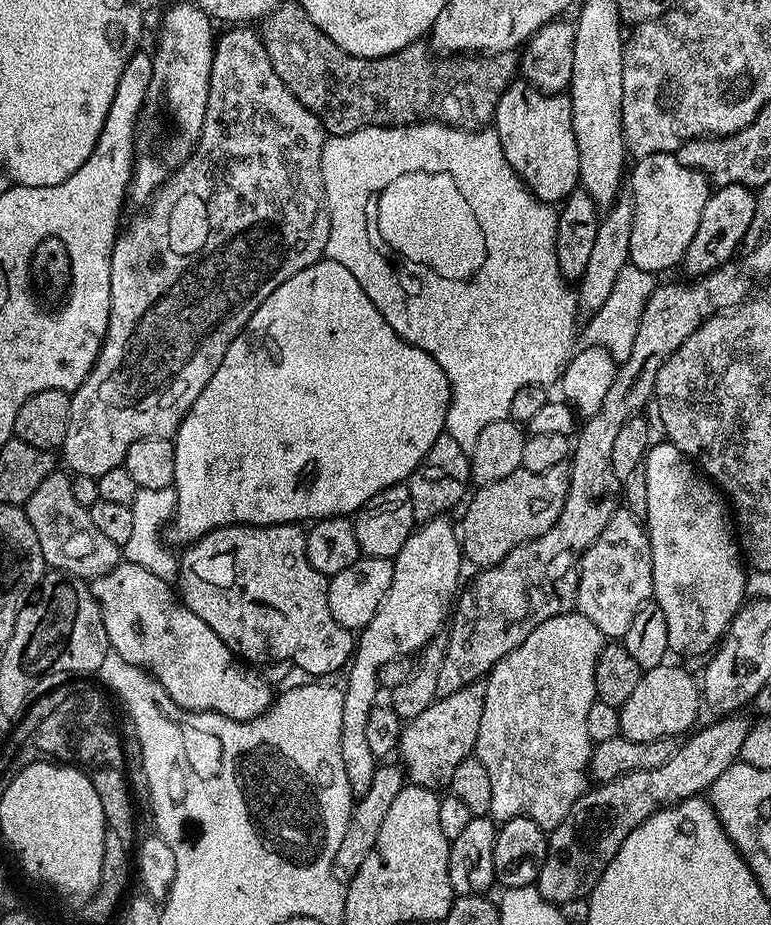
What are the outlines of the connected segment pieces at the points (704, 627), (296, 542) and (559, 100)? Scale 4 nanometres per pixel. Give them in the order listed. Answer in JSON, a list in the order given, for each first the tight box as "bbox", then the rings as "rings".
[{"bbox":[643,442,746,656],"rings":[[[663,442],[664,444],[653,443],[648,449],[648,455],[644,457],[643,466],[646,474],[646,506],[648,507],[648,517],[646,519],[646,531],[648,533],[648,541],[652,547],[652,595],[654,603],[662,610],[662,614],[666,618],[666,634],[668,635],[668,647],[673,653],[685,652],[688,656],[696,656],[699,652],[704,652],[708,648],[708,644],[704,640],[708,640],[712,636],[712,624],[716,624],[721,620],[721,625],[727,626],[733,617],[733,613],[739,611],[741,603],[739,601],[732,602],[728,606],[728,600],[732,600],[736,596],[736,584],[743,585],[746,580],[745,561],[742,559],[739,543],[732,542],[728,544],[728,540],[724,536],[733,535],[734,524],[730,519],[730,508],[726,503],[725,497],[721,495],[715,487],[707,486],[704,488],[705,481],[688,480],[688,467],[690,461],[688,457],[682,454],[682,450],[678,450],[678,446],[674,446],[671,442]]]},{"bbox":[178,523,354,678],"rings":[[[299,523],[261,524],[259,526],[254,524],[227,524],[224,528],[216,528],[213,532],[203,533],[185,548],[188,549],[182,554],[179,553],[178,556],[179,599],[191,612],[198,614],[198,618],[202,618],[202,622],[206,622],[206,626],[210,626],[210,630],[214,630],[214,634],[218,634],[218,638],[222,638],[222,642],[226,642],[226,646],[230,651],[235,652],[241,661],[256,665],[264,664],[267,660],[289,660],[290,663],[297,664],[302,671],[309,672],[312,675],[309,677],[312,678],[328,678],[331,672],[338,671],[340,667],[341,671],[351,661],[354,651],[353,633],[349,629],[343,628],[338,622],[334,622],[334,614],[330,614],[329,577],[322,575],[318,570],[314,570],[314,566],[310,564],[310,558],[306,558],[306,532]]]},{"bbox":[494,82,580,205],"rings":[[[514,82],[498,98],[494,117],[494,131],[502,142],[504,160],[518,174],[529,192],[543,204],[559,205],[571,193],[577,191],[580,182],[578,170],[578,142],[574,142],[572,125],[572,101],[564,94],[540,92],[532,84]]]}]

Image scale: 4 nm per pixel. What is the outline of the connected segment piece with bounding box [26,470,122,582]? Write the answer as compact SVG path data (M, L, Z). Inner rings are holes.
M53 470L42 484L30 494L26 511L34 534L38 534L38 546L42 546L44 563L57 572L68 572L85 582L106 574L122 560L121 545L110 542L106 534L98 531L98 526L90 522L88 509L78 506L72 489L72 476L67 471Z

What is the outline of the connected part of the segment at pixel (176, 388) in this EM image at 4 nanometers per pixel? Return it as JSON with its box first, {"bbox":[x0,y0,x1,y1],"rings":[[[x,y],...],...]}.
{"bbox":[62,26,330,476],"rings":[[[232,26],[229,32],[219,33],[212,50],[210,66],[210,94],[206,102],[206,118],[202,122],[200,141],[196,149],[188,155],[185,164],[180,165],[156,189],[147,201],[148,209],[129,226],[117,235],[116,245],[112,248],[110,262],[110,318],[108,329],[104,335],[104,345],[100,348],[98,358],[90,370],[90,374],[71,393],[70,422],[66,426],[66,438],[62,455],[69,464],[67,467],[78,476],[101,476],[106,470],[114,470],[123,465],[126,450],[138,442],[138,438],[175,437],[184,416],[194,406],[198,394],[206,392],[206,382],[214,378],[214,370],[228,353],[230,342],[253,320],[254,310],[286,282],[286,278],[294,278],[298,270],[306,270],[306,266],[317,264],[326,253],[326,242],[330,240],[330,214],[328,199],[322,182],[322,145],[326,133],[322,122],[274,74],[274,66],[270,66],[270,54],[266,54],[266,46],[260,41],[259,31],[252,26]]]}

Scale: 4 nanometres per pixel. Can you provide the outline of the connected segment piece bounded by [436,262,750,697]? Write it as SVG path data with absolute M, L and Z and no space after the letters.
M736 262L723 264L721 268L707 272L704 276L695 277L688 283L692 284L661 283L652 291L646 306L642 308L638 332L634 334L634 346L630 346L630 358L626 358L617 367L614 382L610 382L610 390L606 390L606 399L602 401L602 406L598 406L598 414L587 417L575 433L574 447L570 452L568 493L558 522L554 522L554 526L550 526L546 534L527 540L514 550L510 550L506 558L502 558L502 562L477 571L472 585L468 589L465 587L459 593L454 604L454 615L451 617L452 629L449 630L448 636L446 635L442 666L436 675L438 678L437 697L449 696L462 690L462 686L470 686L475 680L484 680L492 667L506 654L510 654L510 650L522 646L522 642L526 642L528 635L538 626L542 626L542 622L560 616L564 612L573 611L580 557L584 549L596 541L598 534L606 530L606 522L610 522L610 518L618 511L618 505L622 500L621 480L614 474L614 466L610 462L610 454L614 450L614 438L618 430L622 430L622 426L631 416L643 413L645 411L643 408L647 404L649 407L656 391L658 370L664 365L666 358L670 358L670 354L694 332L697 326L715 316L717 312L723 312L744 303L750 296L748 292L750 277Z

